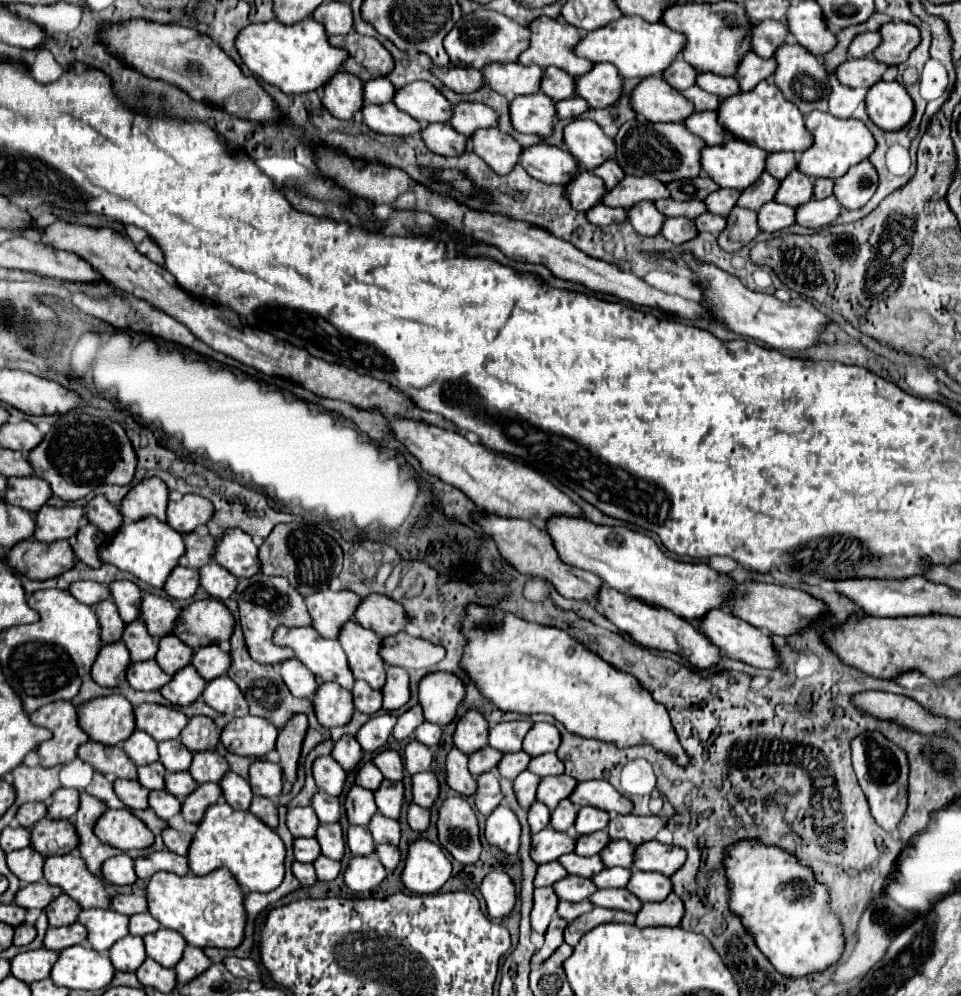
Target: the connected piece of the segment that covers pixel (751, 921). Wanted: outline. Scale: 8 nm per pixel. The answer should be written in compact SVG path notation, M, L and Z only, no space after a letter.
M744 840L728 848L726 872L732 890L732 912L742 918L742 924L754 936L758 948L768 956L778 972L782 972L784 976L804 976L808 972L820 972L838 962L844 950L844 938L838 918L828 908L828 892L814 880L808 868L800 866L798 860L794 860L794 856L782 852L780 848L758 844L758 840Z

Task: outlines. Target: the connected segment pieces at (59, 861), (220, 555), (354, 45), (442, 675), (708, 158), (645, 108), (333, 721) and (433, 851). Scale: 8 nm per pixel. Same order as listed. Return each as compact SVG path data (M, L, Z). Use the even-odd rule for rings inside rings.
M64 854L46 858L44 878L52 886L60 886L82 908L110 908L110 896L104 878L94 876L80 856Z
M226 532L226 536L218 542L214 560L228 568L238 578L250 578L260 572L260 558L258 548L254 546L252 538L246 532Z
M352 32L348 36L330 36L330 44L350 52L350 60L344 64L344 70L356 74L364 82L388 76L394 70L392 54L376 38Z
M432 672L420 682L420 704L428 722L448 726L466 696L466 684L454 672Z
M728 138L726 144L702 150L702 170L722 188L744 190L760 178L766 158L768 152L738 138Z
M662 78L642 80L632 92L632 108L650 122L684 122L694 104Z
M320 684L314 694L314 712L324 728L346 726L354 714L352 692L338 688L338 684Z
M426 838L410 844L402 882L414 894L436 894L452 874L452 864L438 844Z

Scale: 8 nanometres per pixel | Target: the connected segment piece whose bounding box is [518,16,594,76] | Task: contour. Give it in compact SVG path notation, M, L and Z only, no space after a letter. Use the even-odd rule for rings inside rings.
M546 16L534 20L528 28L532 30L532 44L518 60L524 66L558 66L572 76L582 76L584 72L590 72L594 68L590 60L578 58L574 54L576 44L582 38L578 28Z

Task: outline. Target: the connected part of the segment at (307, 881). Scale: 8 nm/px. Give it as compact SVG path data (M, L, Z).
M294 862L294 864L292 864L292 872L294 872L294 876L300 880L300 884L302 884L304 888L314 886L314 882L318 880L318 878L316 878L316 870L314 870L312 864Z

